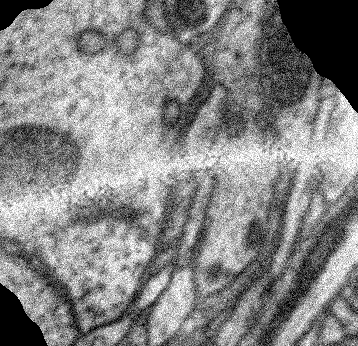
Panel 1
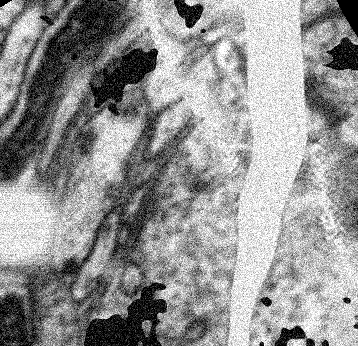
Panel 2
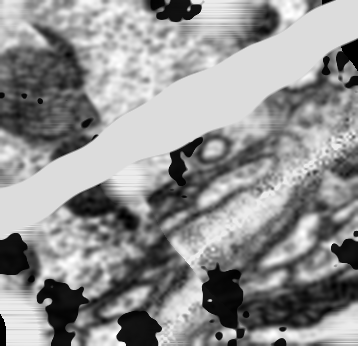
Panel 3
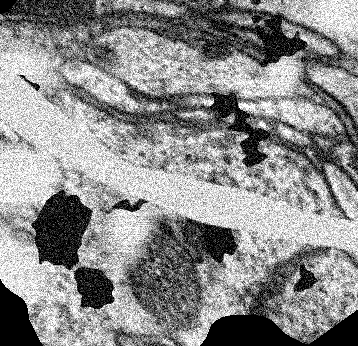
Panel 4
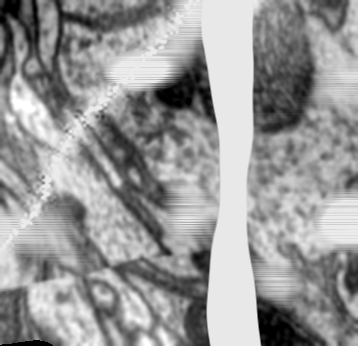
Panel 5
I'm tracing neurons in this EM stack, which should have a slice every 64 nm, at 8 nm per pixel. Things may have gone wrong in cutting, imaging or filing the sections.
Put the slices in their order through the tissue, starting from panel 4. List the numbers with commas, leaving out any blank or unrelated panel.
4, 5, 1, 3, 2

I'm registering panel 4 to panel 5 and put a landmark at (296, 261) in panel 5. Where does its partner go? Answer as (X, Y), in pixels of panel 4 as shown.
(69, 79)

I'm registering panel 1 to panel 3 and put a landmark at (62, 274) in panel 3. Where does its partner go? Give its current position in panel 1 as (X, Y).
(97, 287)

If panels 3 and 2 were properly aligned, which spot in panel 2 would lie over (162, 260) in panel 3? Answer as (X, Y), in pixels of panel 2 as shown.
(152, 166)

